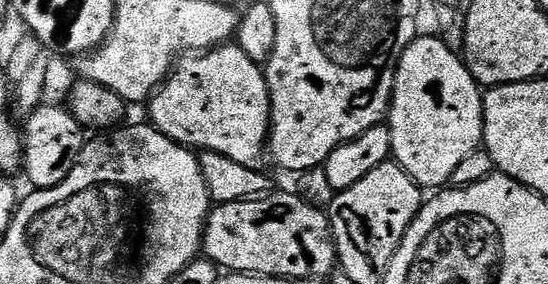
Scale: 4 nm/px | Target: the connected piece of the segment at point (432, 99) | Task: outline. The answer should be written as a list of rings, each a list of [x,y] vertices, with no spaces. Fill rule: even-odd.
[[[421,35],[402,53],[397,62],[393,82],[393,101],[389,104],[387,126],[391,133],[392,158],[416,181],[422,189],[441,189],[449,183],[463,157],[475,153],[485,138],[483,125],[483,91],[465,67],[465,60],[458,52],[447,49],[443,41],[433,35]]]

